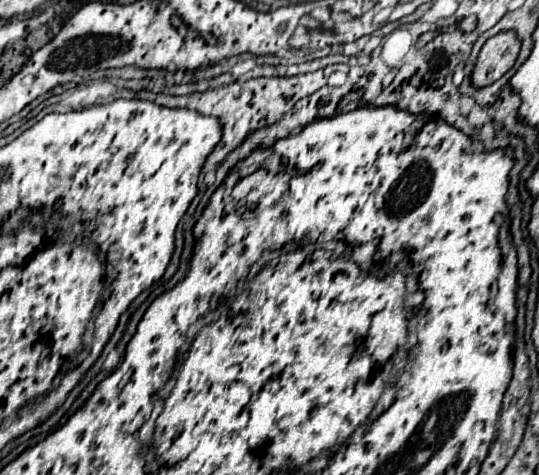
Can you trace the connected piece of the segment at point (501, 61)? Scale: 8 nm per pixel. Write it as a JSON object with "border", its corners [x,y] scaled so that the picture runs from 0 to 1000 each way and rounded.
{"border":[[[928,67],[917,80],[909,80],[879,135],[876,147],[876,181],[898,185],[913,173],[920,173],[942,143],[954,135],[957,118],[965,109],[965,84],[957,84],[954,67]]]}

